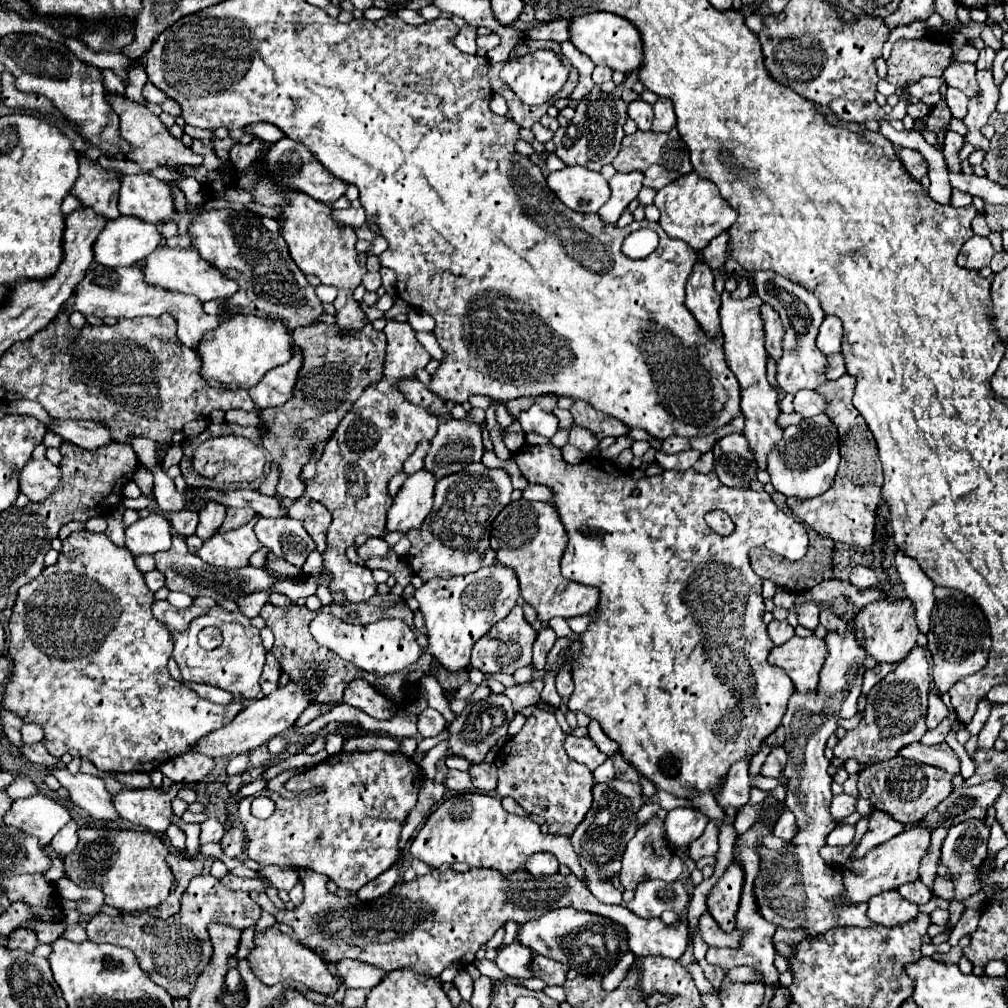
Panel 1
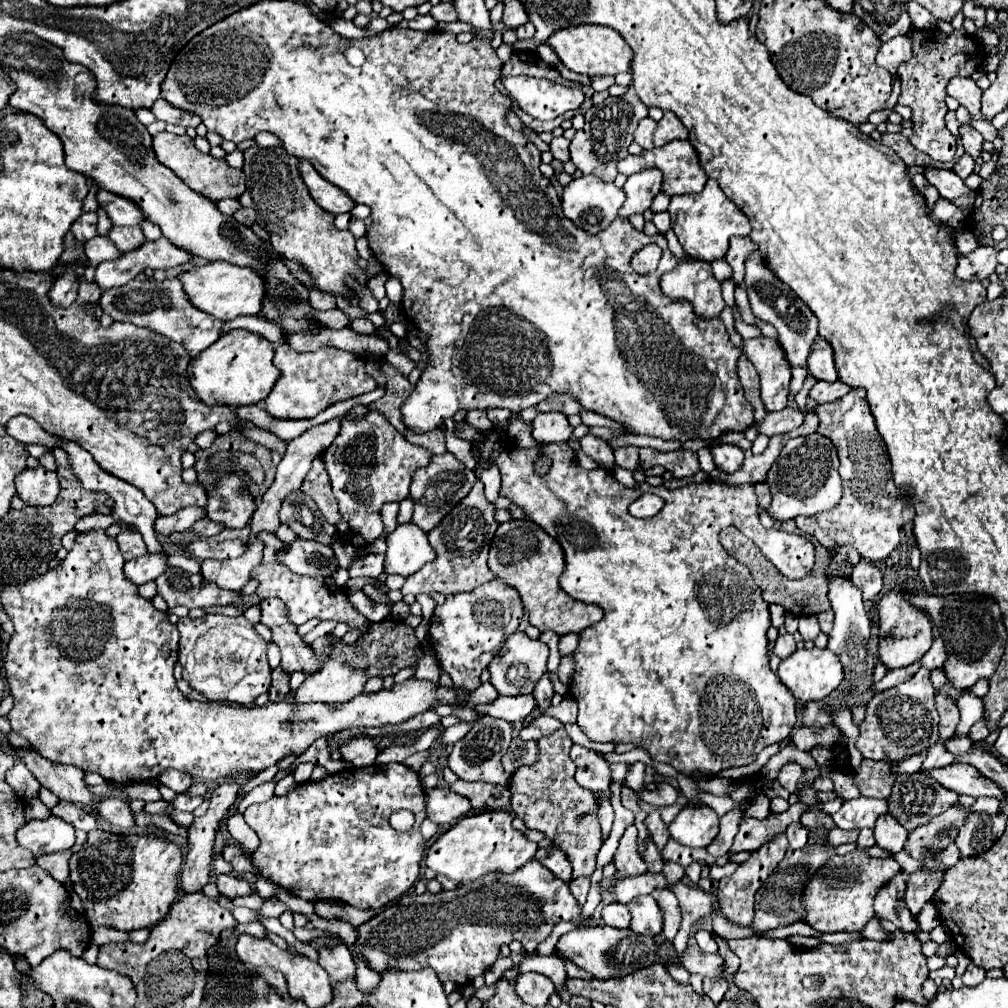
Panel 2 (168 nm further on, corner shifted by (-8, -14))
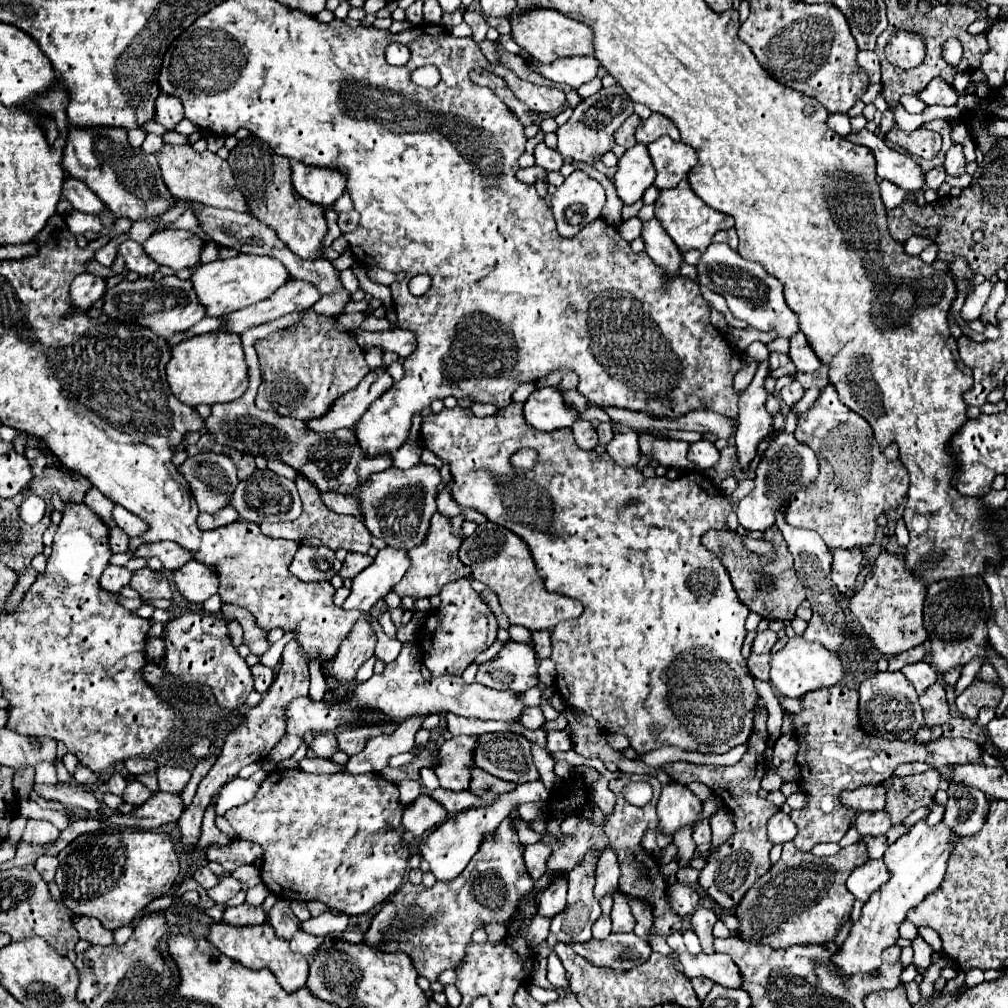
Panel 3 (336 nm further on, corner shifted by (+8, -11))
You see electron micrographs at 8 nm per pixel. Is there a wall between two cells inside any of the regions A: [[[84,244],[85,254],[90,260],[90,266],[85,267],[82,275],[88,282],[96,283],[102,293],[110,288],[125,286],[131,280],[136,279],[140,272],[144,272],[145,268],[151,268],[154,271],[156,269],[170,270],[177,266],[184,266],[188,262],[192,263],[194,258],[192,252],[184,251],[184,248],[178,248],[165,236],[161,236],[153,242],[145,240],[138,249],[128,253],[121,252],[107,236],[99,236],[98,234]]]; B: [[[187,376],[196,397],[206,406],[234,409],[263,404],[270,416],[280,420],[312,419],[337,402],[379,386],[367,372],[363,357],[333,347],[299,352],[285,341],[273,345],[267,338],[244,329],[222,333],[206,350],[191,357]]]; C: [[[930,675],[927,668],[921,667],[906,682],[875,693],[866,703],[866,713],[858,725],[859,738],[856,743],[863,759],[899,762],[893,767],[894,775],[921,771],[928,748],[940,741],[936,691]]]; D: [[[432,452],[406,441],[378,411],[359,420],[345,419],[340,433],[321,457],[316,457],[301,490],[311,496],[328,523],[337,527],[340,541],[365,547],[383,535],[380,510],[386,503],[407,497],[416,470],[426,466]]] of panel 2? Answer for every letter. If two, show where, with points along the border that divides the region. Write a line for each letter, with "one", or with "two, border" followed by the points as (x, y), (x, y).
A: two, border (124, 253), (111, 261), (104, 260), (99, 263), (95, 268), (93, 276), (95, 282)
B: two, border (275, 345), (272, 362), (280, 373), (273, 383), (269, 394), (264, 399), (263, 404)
C: two, border (926, 751), (920, 751), (908, 756), (904, 760), (898, 761)
D: two, border (321, 456), (329, 479), (331, 492), (338, 504), (340, 521), (337, 526)

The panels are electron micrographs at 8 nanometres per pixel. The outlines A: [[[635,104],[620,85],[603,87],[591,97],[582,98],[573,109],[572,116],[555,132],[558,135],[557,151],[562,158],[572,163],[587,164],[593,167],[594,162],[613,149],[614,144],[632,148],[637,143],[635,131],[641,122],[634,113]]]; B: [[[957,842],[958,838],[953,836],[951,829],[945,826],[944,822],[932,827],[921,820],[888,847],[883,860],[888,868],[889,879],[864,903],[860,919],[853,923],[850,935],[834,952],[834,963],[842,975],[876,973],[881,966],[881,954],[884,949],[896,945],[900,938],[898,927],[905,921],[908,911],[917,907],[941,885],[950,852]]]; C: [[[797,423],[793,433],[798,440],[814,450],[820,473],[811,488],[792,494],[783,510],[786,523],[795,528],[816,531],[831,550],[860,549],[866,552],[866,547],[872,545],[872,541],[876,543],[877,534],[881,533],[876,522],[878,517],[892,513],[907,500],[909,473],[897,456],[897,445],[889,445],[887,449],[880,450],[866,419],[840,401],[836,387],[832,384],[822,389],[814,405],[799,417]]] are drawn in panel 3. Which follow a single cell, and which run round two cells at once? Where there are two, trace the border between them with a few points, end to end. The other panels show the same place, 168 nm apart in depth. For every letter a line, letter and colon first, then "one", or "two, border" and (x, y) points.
A: two, border (633, 113), (613, 132), (615, 143)
B: one
C: one

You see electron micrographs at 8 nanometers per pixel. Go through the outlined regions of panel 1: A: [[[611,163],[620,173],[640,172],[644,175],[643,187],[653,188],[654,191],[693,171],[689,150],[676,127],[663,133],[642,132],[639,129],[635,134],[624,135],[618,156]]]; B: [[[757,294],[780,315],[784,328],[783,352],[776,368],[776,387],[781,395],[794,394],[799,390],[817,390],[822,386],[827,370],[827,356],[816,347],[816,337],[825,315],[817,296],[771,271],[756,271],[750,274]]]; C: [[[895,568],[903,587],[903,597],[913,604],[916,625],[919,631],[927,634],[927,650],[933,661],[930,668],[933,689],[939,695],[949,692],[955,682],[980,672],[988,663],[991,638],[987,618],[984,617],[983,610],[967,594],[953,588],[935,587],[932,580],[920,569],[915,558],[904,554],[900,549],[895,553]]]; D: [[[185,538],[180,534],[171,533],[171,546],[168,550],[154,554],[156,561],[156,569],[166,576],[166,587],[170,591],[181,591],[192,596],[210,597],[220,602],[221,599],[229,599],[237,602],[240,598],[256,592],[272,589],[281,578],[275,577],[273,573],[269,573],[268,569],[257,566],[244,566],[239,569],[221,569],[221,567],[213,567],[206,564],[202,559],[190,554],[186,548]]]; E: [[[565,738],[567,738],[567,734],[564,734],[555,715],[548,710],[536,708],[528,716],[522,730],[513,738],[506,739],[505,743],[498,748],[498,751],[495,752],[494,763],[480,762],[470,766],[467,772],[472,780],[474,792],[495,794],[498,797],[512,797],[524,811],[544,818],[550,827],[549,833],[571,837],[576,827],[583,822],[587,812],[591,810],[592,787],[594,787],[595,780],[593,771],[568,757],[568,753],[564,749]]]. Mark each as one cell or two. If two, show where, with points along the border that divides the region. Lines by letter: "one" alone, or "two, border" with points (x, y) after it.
A: one
B: one
C: two, border (935, 587), (932, 591), (934, 602), (926, 633)
D: one
E: two, border (494, 763), (496, 767), (494, 793)

